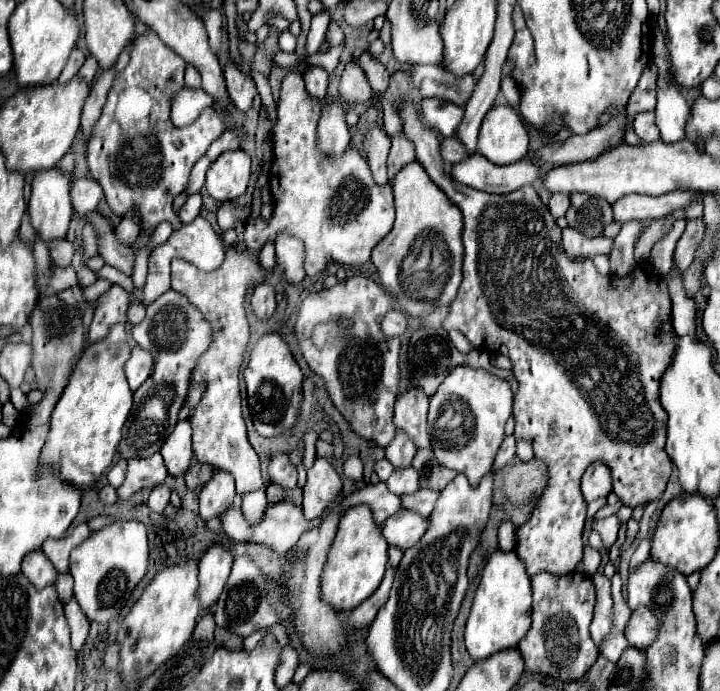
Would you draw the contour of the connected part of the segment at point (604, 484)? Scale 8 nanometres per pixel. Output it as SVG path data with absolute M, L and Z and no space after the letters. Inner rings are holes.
M593 463L581 481L581 491L587 503L611 493L611 471L605 463Z

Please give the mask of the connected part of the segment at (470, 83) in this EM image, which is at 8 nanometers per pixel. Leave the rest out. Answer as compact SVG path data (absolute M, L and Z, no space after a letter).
M415 65L411 67L413 89L421 91L421 97L439 97L457 105L465 105L477 85L475 75L455 77L441 65Z

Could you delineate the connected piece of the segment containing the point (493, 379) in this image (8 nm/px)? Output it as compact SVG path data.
M461 365L453 369L439 385L429 401L429 433L437 461L467 475L471 485L479 485L481 477L491 471L495 455L505 437L505 421L511 417L513 391L511 385L483 369Z

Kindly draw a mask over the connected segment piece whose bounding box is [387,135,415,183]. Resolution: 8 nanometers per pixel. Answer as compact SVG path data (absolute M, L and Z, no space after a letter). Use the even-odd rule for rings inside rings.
M397 135L393 137L393 147L389 151L389 159L387 159L387 167L389 167L389 183L393 181L395 173L399 173L399 169L403 169L407 163L415 161L415 147L411 145L411 141L405 135Z

